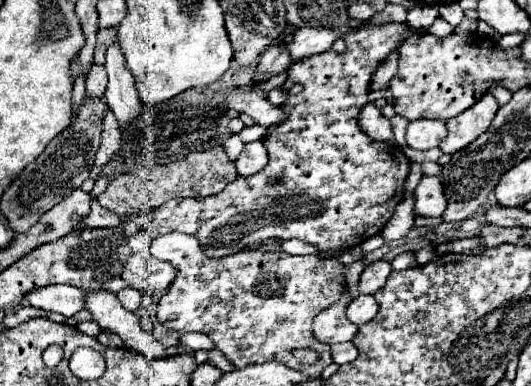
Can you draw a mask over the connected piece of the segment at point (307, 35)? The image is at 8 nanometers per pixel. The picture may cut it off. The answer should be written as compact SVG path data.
M297 28L293 42L287 44L287 50L293 56L293 62L297 62L301 58L331 50L333 42L339 38L343 38L343 34L333 28Z

